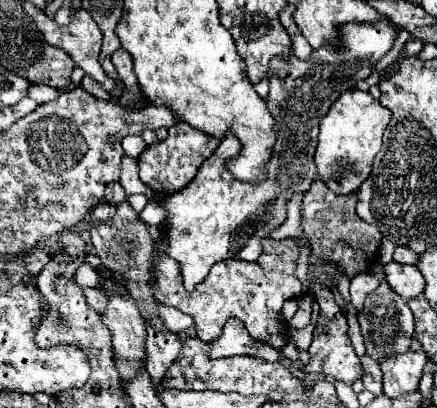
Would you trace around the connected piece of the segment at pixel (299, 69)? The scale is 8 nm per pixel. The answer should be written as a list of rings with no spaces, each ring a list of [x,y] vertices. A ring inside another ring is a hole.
[[[353,22],[341,28],[341,50],[333,50],[333,46],[323,46],[313,50],[309,60],[289,58],[291,72],[285,80],[271,78],[271,90],[267,96],[267,106],[275,118],[275,134],[277,142],[273,148],[273,158],[267,166],[267,180],[251,186],[235,180],[225,168],[225,160],[237,156],[241,150],[241,142],[227,134],[221,140],[219,148],[201,164],[197,176],[177,194],[169,194],[157,204],[165,210],[163,220],[163,242],[165,256],[179,262],[179,272],[183,276],[183,284],[189,290],[195,290],[197,284],[205,282],[209,270],[215,262],[225,258],[241,258],[241,260],[257,260],[261,254],[261,238],[269,236],[273,228],[285,222],[285,202],[295,192],[307,192],[311,182],[317,178],[317,168],[313,162],[313,154],[317,148],[319,120],[331,104],[347,90],[355,86],[355,82],[367,78],[371,74],[373,64],[383,58],[397,38],[397,28],[389,22]]]

